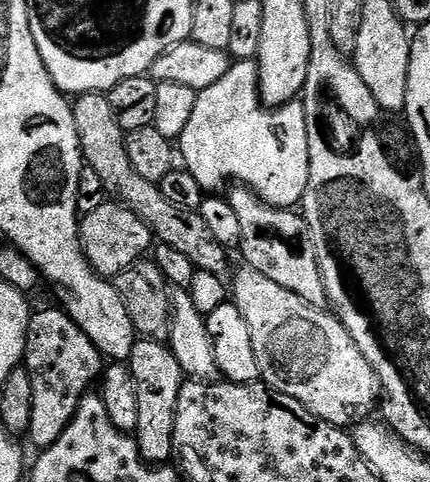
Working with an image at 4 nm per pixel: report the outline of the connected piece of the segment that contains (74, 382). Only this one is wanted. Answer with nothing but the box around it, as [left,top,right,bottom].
[23,307,106,450]

